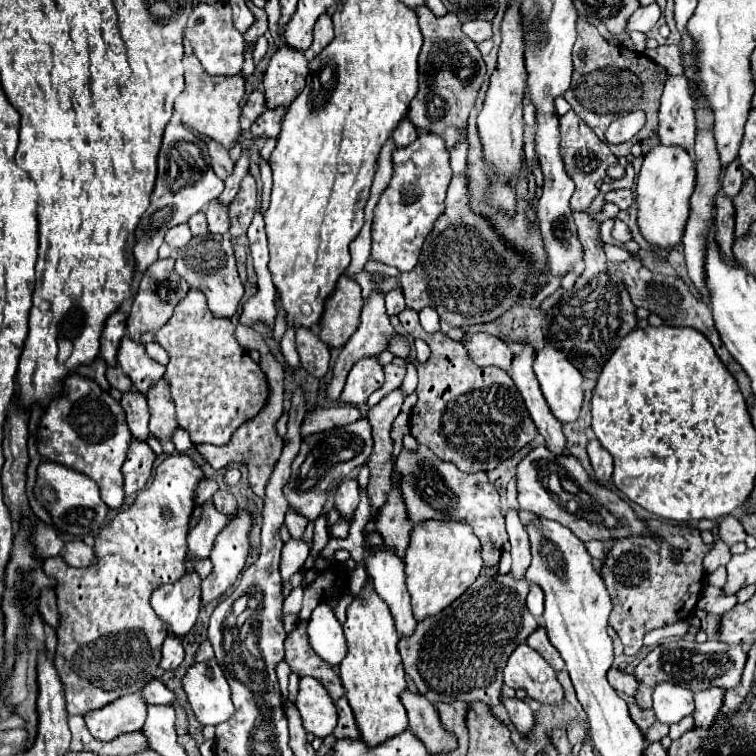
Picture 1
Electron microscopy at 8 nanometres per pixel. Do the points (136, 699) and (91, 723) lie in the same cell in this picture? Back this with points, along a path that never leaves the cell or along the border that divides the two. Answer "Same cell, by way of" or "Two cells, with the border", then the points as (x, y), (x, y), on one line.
Same cell, by way of (113, 714)

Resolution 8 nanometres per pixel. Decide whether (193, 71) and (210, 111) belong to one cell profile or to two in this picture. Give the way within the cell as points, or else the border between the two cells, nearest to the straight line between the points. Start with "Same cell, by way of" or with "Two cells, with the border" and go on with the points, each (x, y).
Same cell, by way of (193, 96)

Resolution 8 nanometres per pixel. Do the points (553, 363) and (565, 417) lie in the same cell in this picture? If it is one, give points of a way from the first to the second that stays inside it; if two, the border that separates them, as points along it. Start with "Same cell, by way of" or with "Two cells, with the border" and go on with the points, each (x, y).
Same cell, by way of (566, 388)

